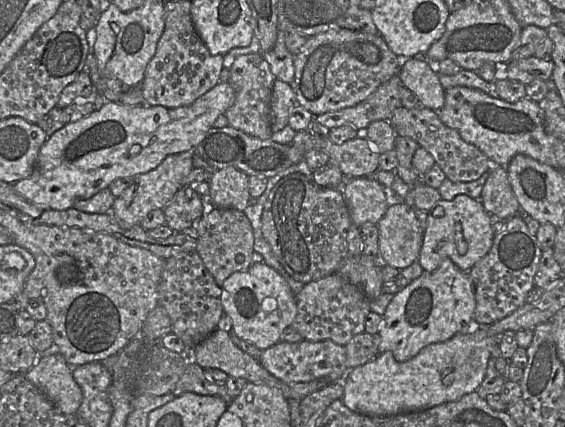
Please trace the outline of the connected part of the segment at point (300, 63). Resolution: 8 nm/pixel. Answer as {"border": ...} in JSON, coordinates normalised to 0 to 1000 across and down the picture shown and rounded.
{"border":[[[600,68],[543,89],[531,122],[522,129],[522,180],[512,197],[524,220],[526,241],[556,272],[625,251],[657,225],[676,197],[704,176],[712,138],[699,129],[673,80]]]}

